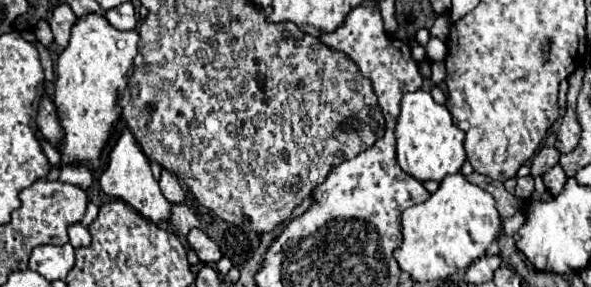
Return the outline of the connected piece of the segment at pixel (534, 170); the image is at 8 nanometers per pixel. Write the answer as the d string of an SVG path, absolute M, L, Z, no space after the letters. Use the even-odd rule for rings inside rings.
M543 147L537 151L537 155L531 161L531 175L541 177L545 171L549 171L553 165L559 163L559 151L555 147Z

